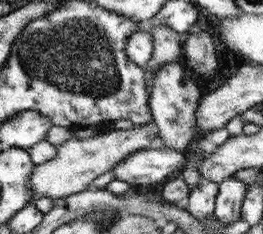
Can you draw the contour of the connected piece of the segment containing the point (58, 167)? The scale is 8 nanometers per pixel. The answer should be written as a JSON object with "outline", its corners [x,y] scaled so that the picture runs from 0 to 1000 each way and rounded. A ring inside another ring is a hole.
{"outline":[[[574,513],[551,534],[513,534],[506,551],[441,560],[422,551],[414,568],[369,568],[323,594],[270,590],[217,628],[217,662],[202,679],[133,701],[129,739],[118,739],[106,769],[106,808],[125,842],[148,833],[202,855],[338,808],[361,765],[433,722],[468,679],[544,637],[593,624],[605,590],[578,568],[586,530]]]}

